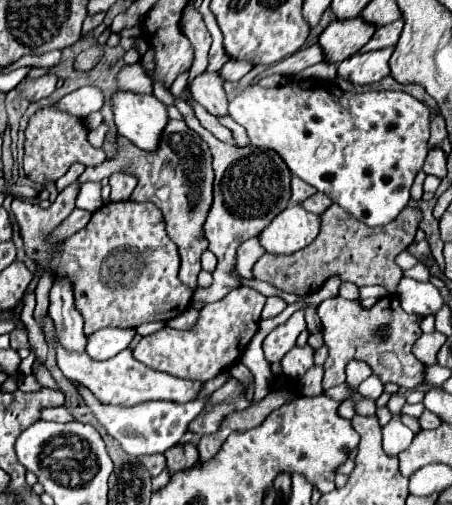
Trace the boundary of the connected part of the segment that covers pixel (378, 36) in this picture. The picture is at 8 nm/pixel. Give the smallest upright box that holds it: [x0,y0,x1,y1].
[360,20,404,52]

